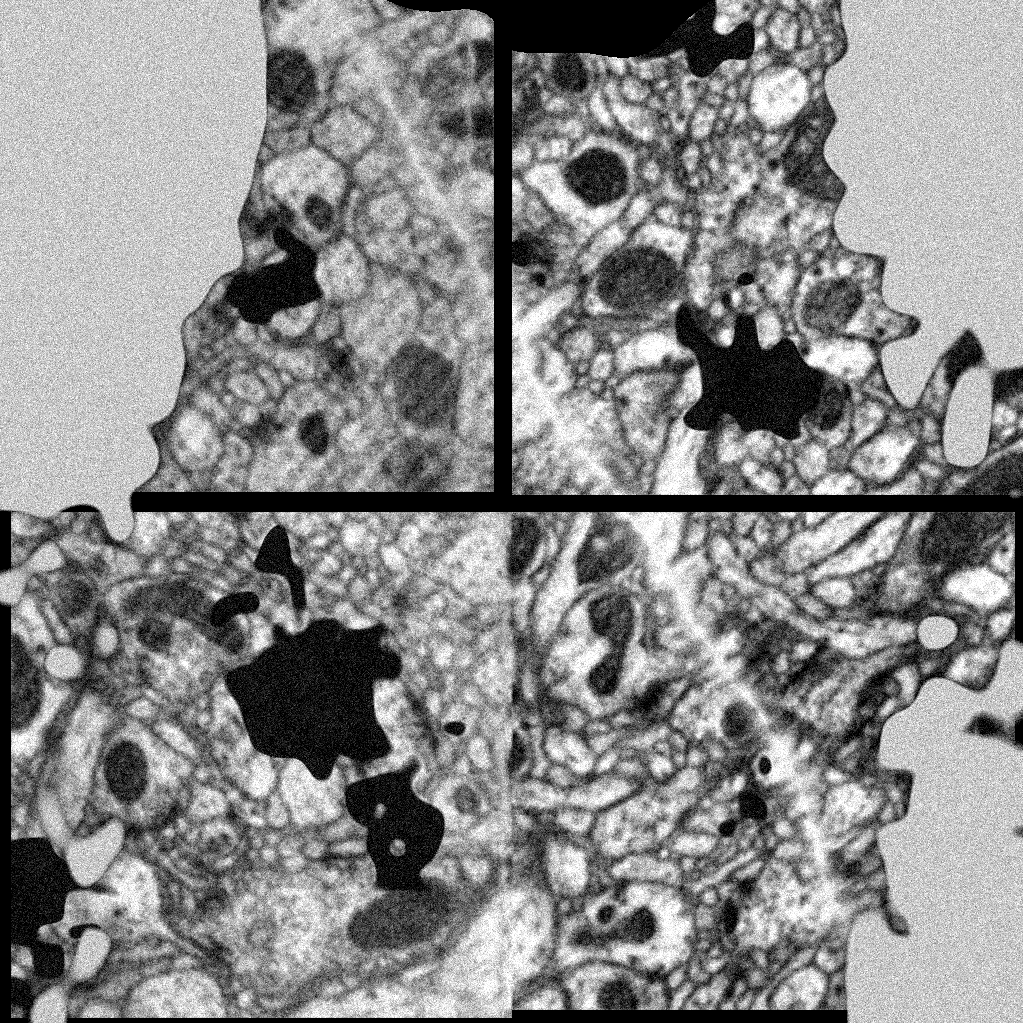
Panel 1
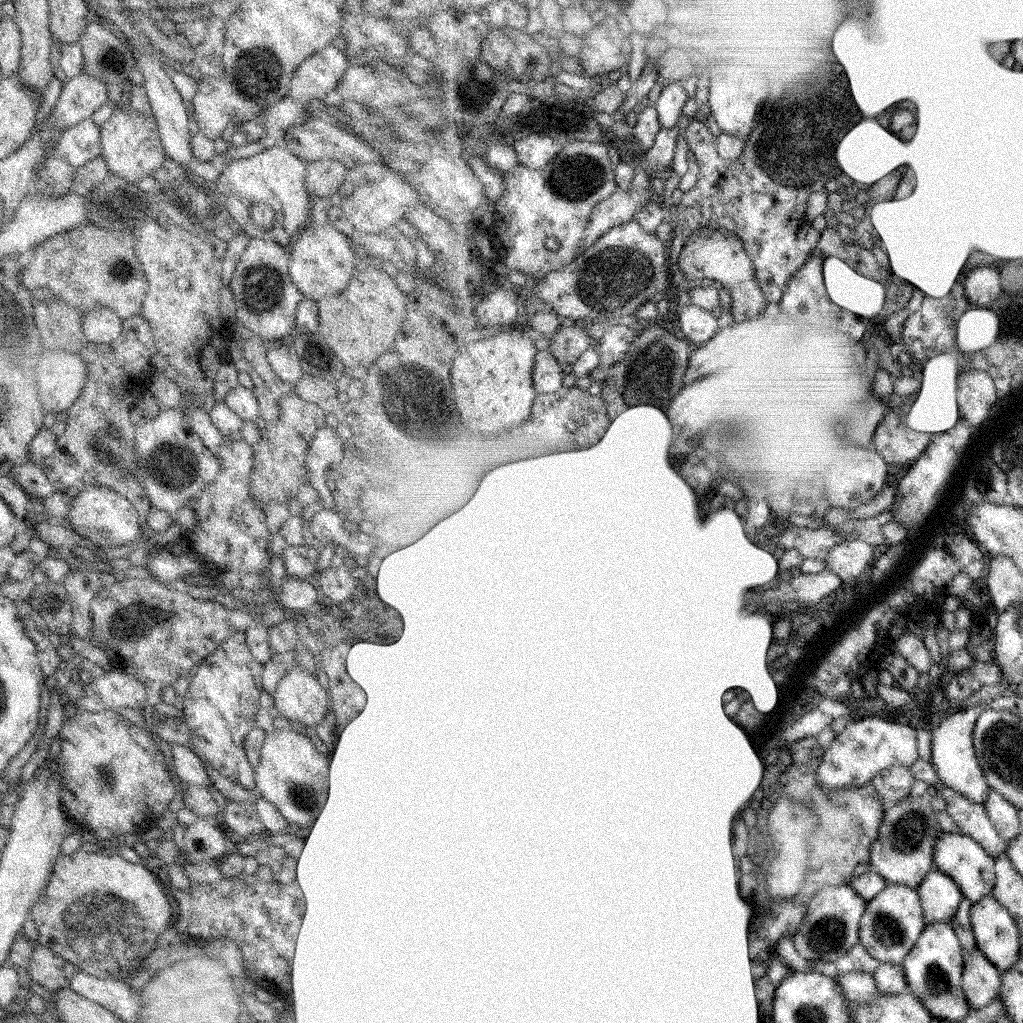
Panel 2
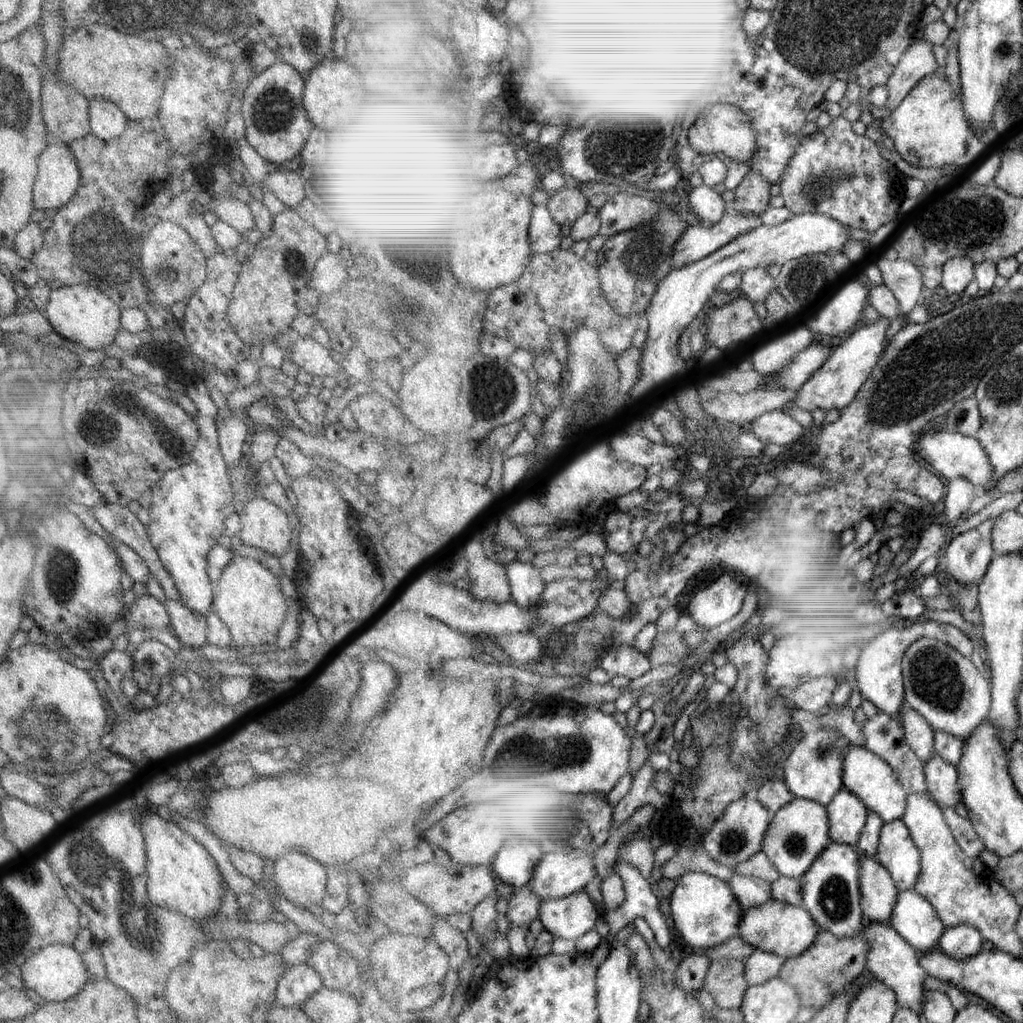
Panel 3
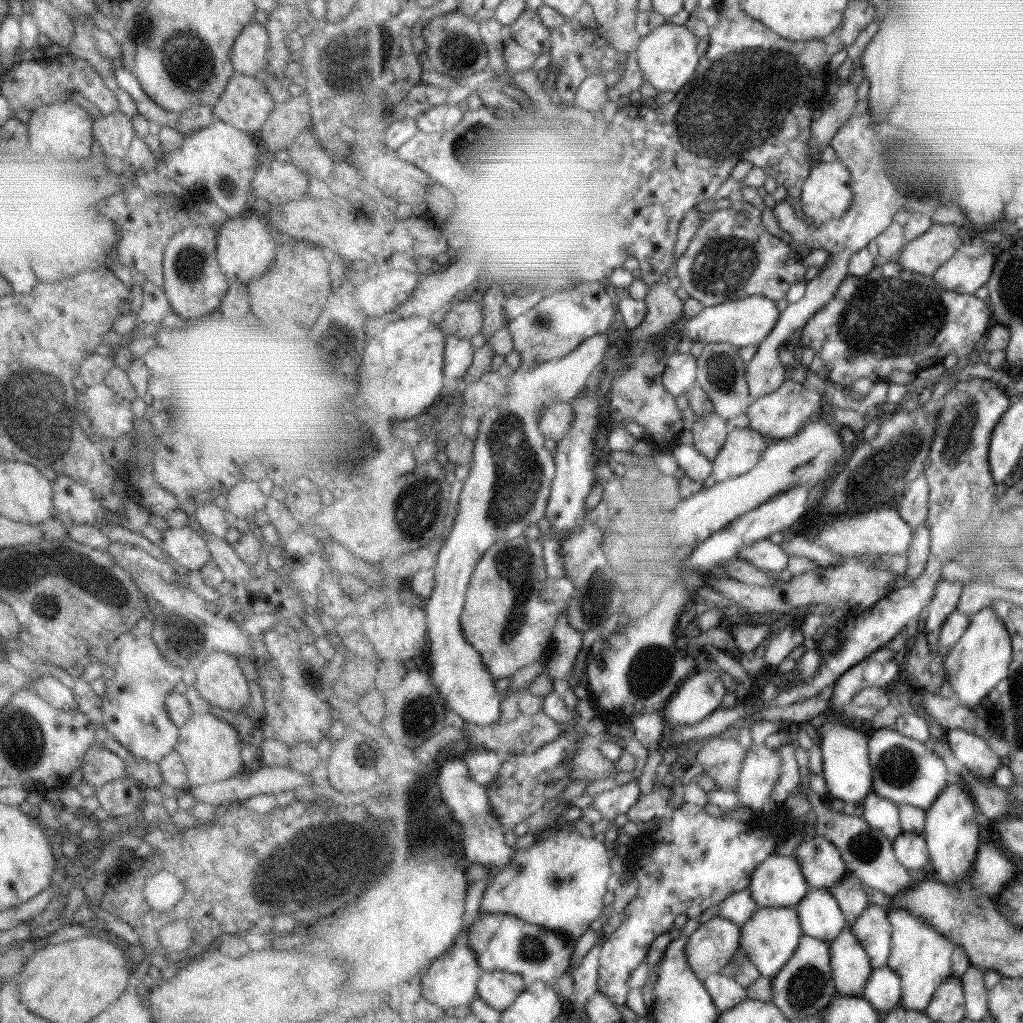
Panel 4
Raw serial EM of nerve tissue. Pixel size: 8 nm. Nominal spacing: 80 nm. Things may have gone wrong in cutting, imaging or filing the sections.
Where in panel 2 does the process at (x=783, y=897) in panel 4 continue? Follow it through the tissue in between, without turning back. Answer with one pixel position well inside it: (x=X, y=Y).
(x=904, y=855)

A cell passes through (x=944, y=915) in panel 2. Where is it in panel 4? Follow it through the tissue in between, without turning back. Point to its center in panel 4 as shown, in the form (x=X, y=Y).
(x=820, y=916)

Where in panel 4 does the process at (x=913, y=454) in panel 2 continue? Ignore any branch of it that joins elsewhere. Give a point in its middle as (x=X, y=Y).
(x=781, y=415)

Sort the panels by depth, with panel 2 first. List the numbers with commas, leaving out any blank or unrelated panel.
2, 3, 1, 4

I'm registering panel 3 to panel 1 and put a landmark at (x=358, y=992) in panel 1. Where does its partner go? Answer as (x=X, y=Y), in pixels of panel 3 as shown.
(x=265, y=782)

